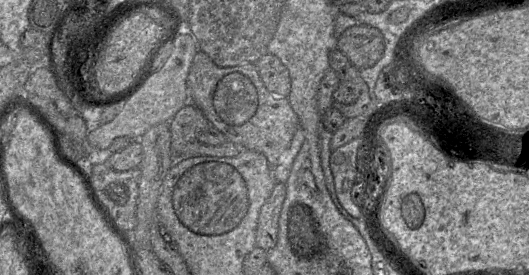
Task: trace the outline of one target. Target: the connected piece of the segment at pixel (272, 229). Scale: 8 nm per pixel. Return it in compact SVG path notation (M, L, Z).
M276 182L273 191L260 209L256 231L256 246L269 250L277 242L279 217L286 197L286 184Z

